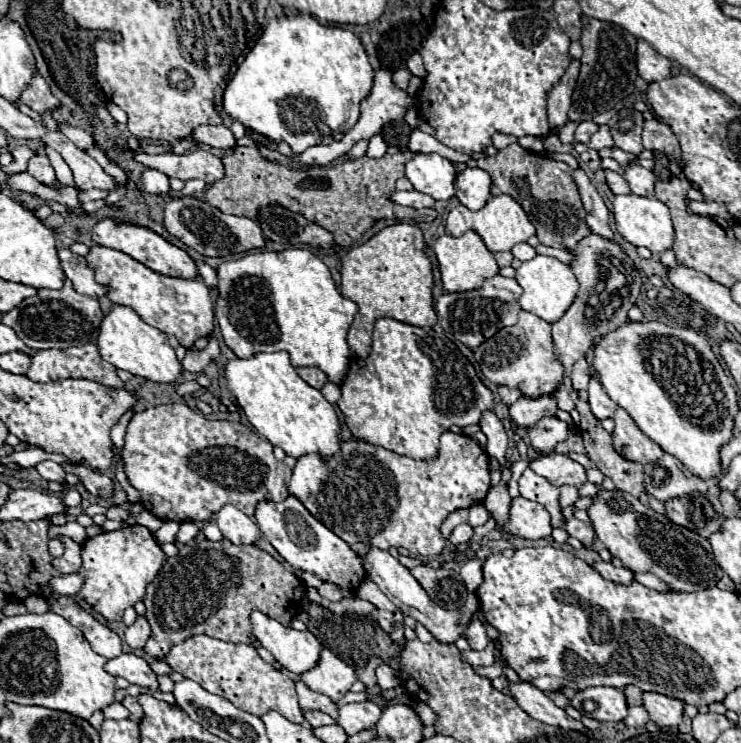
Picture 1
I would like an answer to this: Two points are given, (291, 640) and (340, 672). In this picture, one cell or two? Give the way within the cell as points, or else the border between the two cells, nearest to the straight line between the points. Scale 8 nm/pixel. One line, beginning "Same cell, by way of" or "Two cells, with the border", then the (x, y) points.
Two cells, with the border (300, 675), (304, 674), (305, 672), (308, 672), (309, 670), (311, 670), (311, 668), (317, 666), (320, 660), (322, 649), (324, 648)

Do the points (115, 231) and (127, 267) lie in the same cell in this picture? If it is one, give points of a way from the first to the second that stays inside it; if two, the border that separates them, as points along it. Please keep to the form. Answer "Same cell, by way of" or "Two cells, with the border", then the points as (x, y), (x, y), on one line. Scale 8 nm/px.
Two cells, with the border (96, 245), (124, 252), (131, 256), (133, 260), (141, 262), (141, 264), (150, 268), (153, 272), (163, 274), (163, 276), (195, 279), (198, 275)

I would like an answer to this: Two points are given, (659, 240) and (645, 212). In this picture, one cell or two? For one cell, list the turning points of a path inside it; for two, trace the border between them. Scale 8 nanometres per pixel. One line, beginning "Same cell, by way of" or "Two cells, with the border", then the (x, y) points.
Same cell, by way of (649, 227)

